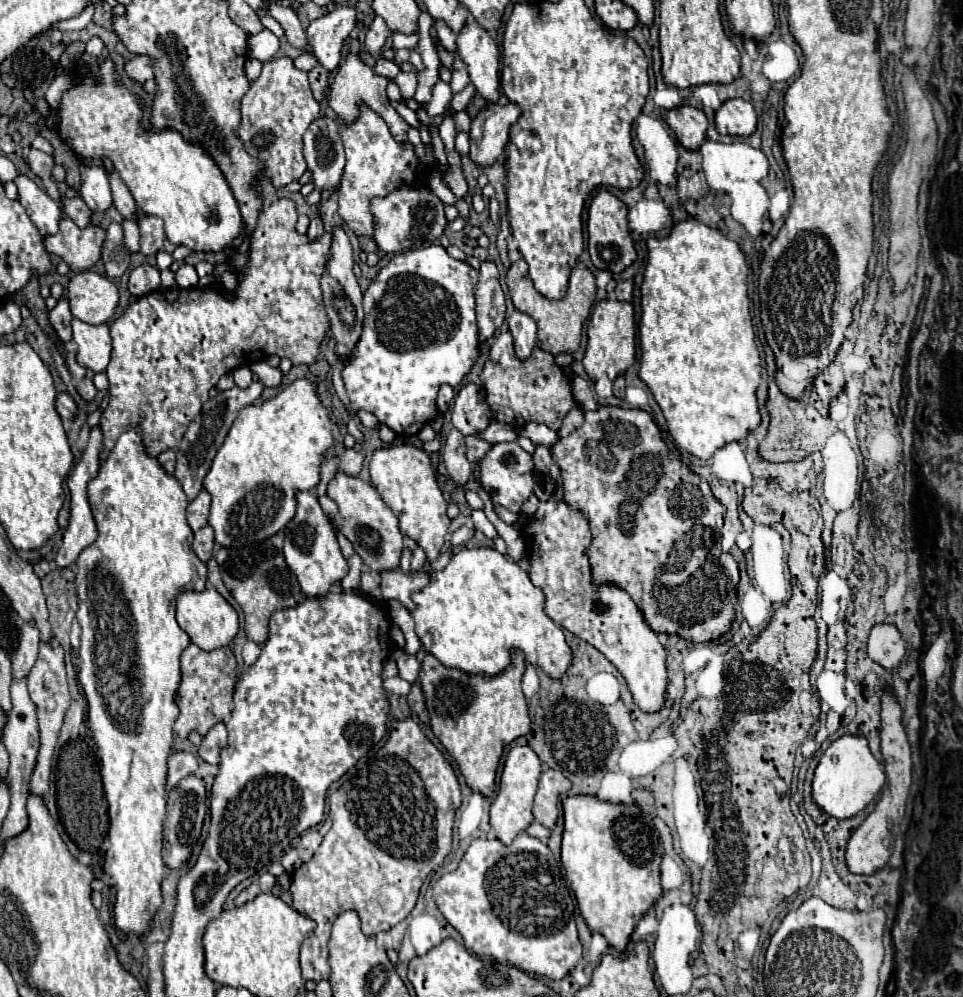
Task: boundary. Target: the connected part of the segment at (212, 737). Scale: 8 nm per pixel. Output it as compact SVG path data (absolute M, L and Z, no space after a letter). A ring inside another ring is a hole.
M217 723L213 725L207 735L203 737L201 745L199 745L199 755L211 763L211 765L217 765L219 763L219 753L221 749L227 745L227 729L223 723Z

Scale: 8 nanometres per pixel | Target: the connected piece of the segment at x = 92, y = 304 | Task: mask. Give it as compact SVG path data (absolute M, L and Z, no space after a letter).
M83 271L77 273L67 287L71 313L91 325L107 323L119 303L119 291L105 275Z

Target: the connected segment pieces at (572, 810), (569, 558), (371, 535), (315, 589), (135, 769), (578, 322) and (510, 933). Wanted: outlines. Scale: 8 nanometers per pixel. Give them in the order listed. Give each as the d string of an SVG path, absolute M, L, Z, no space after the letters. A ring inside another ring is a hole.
M585 795L567 797L563 801L563 813L565 813L565 831L563 831L561 863L565 867L565 875L571 883L571 889L577 897L581 917L585 919L587 927L591 931L601 933L611 947L615 947L617 951L625 951L639 919L663 895L659 883L659 865L663 857L663 847L659 845L657 833L651 827L651 817L647 817L637 805L625 805L625 803L615 805Z
M565 501L539 503L537 513L521 527L521 535L527 543L527 561L531 563L529 577L547 597L545 613L563 629L591 643L617 667L641 711L657 713L665 703L665 649L649 625L645 625L641 611L625 591L615 585L593 585L589 559L585 555L591 541L585 517L573 511Z
M337 473L335 479L327 487L327 495L339 505L339 517L335 517L333 523L349 537L349 541L355 547L355 553L363 559L363 563L375 573L399 569L399 559L401 559L401 549L403 549L403 535L399 531L399 519L381 501L377 489L357 477Z
M307 491L297 493L297 513L293 521L289 521L289 525L285 527L283 555L285 555L289 569L295 573L301 585L301 591L305 593L305 597L311 597L311 599L325 597L329 593L329 587L333 583L339 583L349 571L347 559L341 555L331 519L325 517L313 493L307 493Z
M139 429L121 433L115 449L101 463L99 475L89 483L89 503L99 537L77 559L77 595L81 625L79 683L89 703L89 729L97 743L101 781L109 805L109 833L103 869L111 875L117 891L113 921L123 933L145 935L149 923L163 903L161 881L165 865L161 859L163 819L167 803L167 757L173 743L173 723L179 715L177 697L181 683L179 657L191 643L175 621L175 599L181 591L203 591L207 565L191 549L193 531L185 519L187 497L173 475L167 475L157 459L147 457Z
M519 259L517 263L511 265L505 281L507 281L509 293L511 293L513 305L517 309L521 309L523 313L529 313L537 321L537 327L539 327L537 337L539 337L541 349L551 351L553 355L559 355L559 353L573 353L579 347L581 333L583 333L583 321L589 317L593 301L595 301L595 293L597 293L595 277L587 267L577 265L573 269L573 273L569 277L567 295L561 301L549 301L547 297L543 297L533 287L533 281L529 279L529 267L527 267L525 259Z
M519 833L507 847L499 839L475 839L457 869L441 875L433 887L433 901L441 915L461 933L465 947L479 959L513 965L529 975L563 979L581 959L581 941L575 927L573 901L561 879L559 865L547 843Z

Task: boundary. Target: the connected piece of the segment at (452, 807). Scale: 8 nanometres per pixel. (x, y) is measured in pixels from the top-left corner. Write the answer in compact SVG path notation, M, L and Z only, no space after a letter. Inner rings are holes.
M405 719L405 721L393 721L391 725L391 733L389 733L389 741L375 753L375 757L371 757L365 765L359 765L355 769L355 773L329 795L329 817L333 821L333 827L329 829L329 833L323 837L323 843L319 845L319 849L315 851L315 855L301 865L299 871L293 873L293 883L291 883L291 893L293 893L293 907L309 917L315 919L317 927L313 929L313 933L309 937L305 937L303 945L301 945L301 969L303 969L303 979L311 979L311 981L321 981L321 979L329 979L329 933L331 933L331 925L333 921L343 913L343 911L357 911L363 923L365 933L369 935L377 935L381 931L389 931L391 927L395 927L399 921L403 921L411 909L415 907L417 895L419 895L419 887L425 881L425 877L437 869L443 859L447 857L447 853L451 851L451 827L453 827L453 815L461 805L461 789L459 789L459 781L455 777L453 767L445 761L443 753L425 737L425 733L421 731L421 727L413 721L413 719Z

